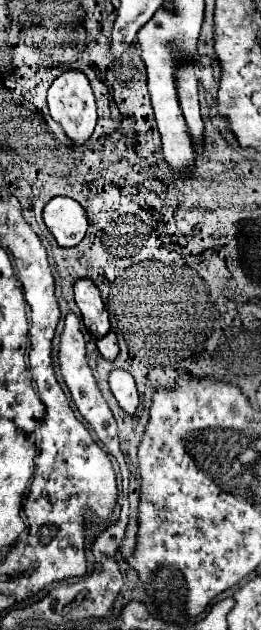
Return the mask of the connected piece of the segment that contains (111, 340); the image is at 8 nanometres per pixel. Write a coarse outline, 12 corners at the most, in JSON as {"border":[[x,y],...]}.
{"border":[[112,331],[96,347],[106,361],[118,357],[118,341]]}

